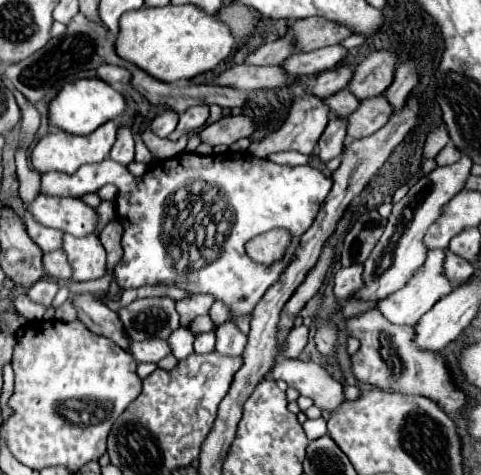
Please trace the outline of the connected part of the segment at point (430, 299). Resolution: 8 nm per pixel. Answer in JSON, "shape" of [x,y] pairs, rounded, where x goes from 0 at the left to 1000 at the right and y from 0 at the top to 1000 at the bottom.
{"shape":[[[902,526],[890,531],[886,552],[877,556],[877,564],[869,564],[865,581],[857,581],[840,606],[832,606],[827,615],[815,615],[815,623],[802,623],[802,632],[786,636],[786,653],[815,678],[815,682],[840,682],[840,686],[865,686],[869,674],[886,661],[886,653],[894,653],[906,632],[919,632],[919,623],[931,623],[940,615],[940,598],[931,594],[931,585],[923,581],[923,539],[927,526]]]}

